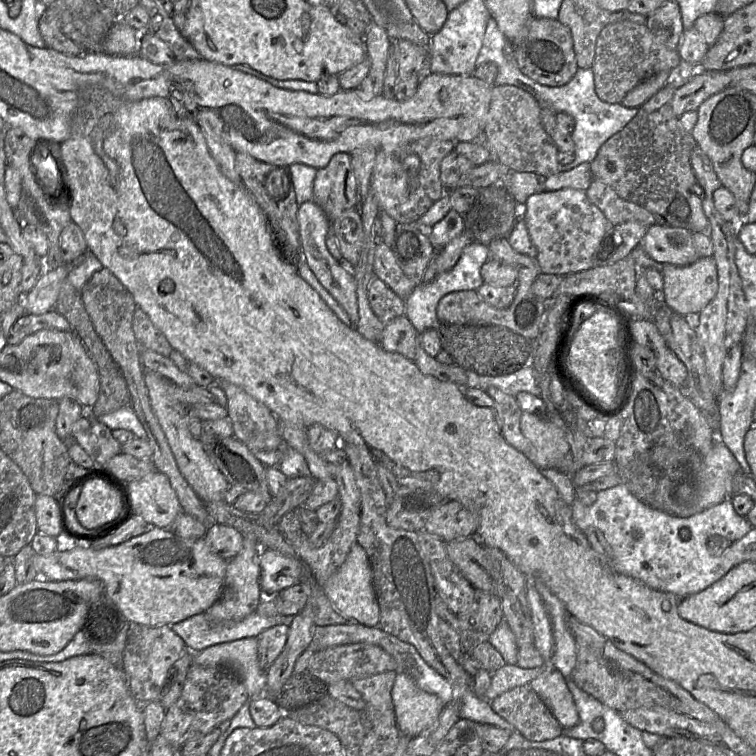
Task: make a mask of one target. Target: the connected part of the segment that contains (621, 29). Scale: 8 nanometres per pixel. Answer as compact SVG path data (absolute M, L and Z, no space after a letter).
M628 19L606 25L596 41L593 74L595 91L607 103L621 103L625 95L640 82L661 71L672 71L681 65L677 49L659 43L647 25Z

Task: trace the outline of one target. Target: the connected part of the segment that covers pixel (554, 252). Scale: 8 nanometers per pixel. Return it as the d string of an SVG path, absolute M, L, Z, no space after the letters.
M570 188L531 195L520 206L520 217L537 249L535 258L541 272L560 276L581 272L601 263L601 243L614 226L588 199L585 191Z

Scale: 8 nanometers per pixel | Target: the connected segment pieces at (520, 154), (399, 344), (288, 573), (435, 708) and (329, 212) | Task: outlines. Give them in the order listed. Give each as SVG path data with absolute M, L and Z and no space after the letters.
M493 85L489 110L484 125L484 141L493 152L493 159L513 172L533 172L549 177L563 171L557 160L559 152L541 123L541 107L529 92L514 85Z
M403 314L384 324L380 344L385 351L401 354L414 361L418 334L410 320Z
M260 551L260 589L266 596L301 583L306 572L305 564L298 558L287 557L277 551Z
M396 673L392 701L400 733L410 738L434 726L445 707L436 695L421 690L403 673Z
M337 153L333 155L325 168L317 170L313 183L312 201L324 211L330 221L335 220L349 209L358 208L358 190L351 166L351 158L348 153Z

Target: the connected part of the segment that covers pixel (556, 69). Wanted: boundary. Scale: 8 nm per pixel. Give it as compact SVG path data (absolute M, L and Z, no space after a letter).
M533 16L527 25L524 38L520 43L514 44L514 55L521 72L545 86L563 86L578 70L571 30L558 19Z

